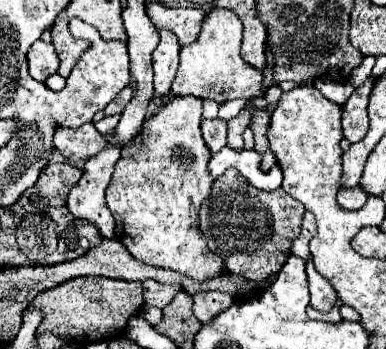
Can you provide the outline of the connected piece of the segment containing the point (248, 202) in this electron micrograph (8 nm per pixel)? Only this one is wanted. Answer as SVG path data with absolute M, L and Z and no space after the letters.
M235 169L225 171L213 185L211 195L201 203L201 233L211 251L223 257L225 267L259 289L281 271L291 255L291 241L301 233L305 207L283 189L259 191Z

